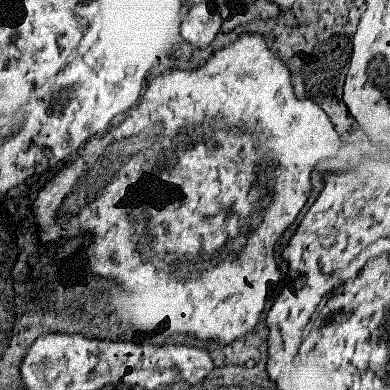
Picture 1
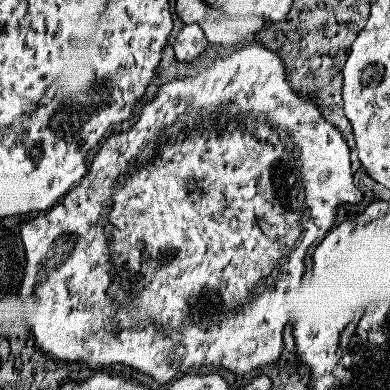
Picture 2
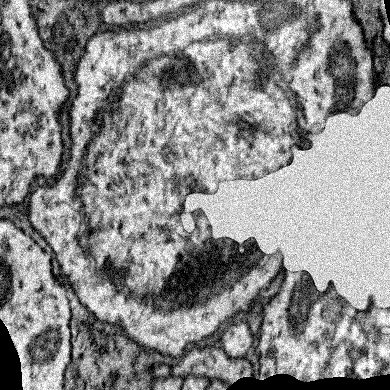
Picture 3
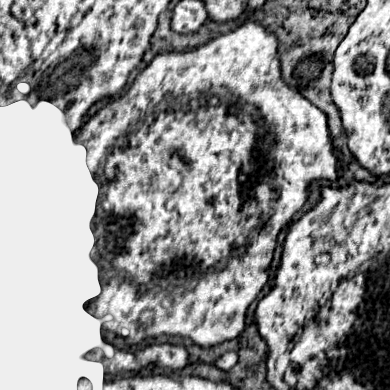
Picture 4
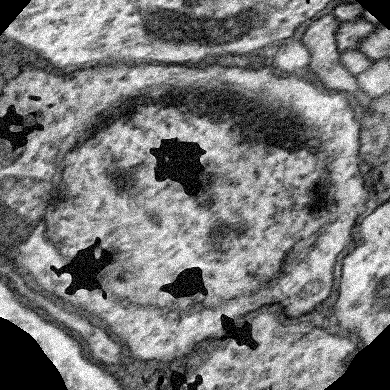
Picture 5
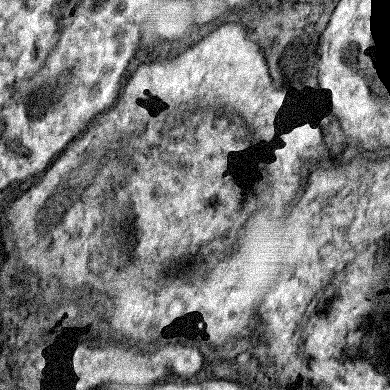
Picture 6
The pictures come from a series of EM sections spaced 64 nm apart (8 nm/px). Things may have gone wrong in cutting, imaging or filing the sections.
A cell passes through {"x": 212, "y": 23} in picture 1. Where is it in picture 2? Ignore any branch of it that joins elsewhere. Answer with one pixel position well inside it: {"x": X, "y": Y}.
{"x": 192, "y": 43}

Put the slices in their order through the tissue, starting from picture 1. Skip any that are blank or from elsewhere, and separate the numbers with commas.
1, 6, 4, 2, 3, 5

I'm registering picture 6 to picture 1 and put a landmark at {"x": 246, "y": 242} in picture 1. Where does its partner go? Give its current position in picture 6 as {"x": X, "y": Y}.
{"x": 232, "y": 235}

